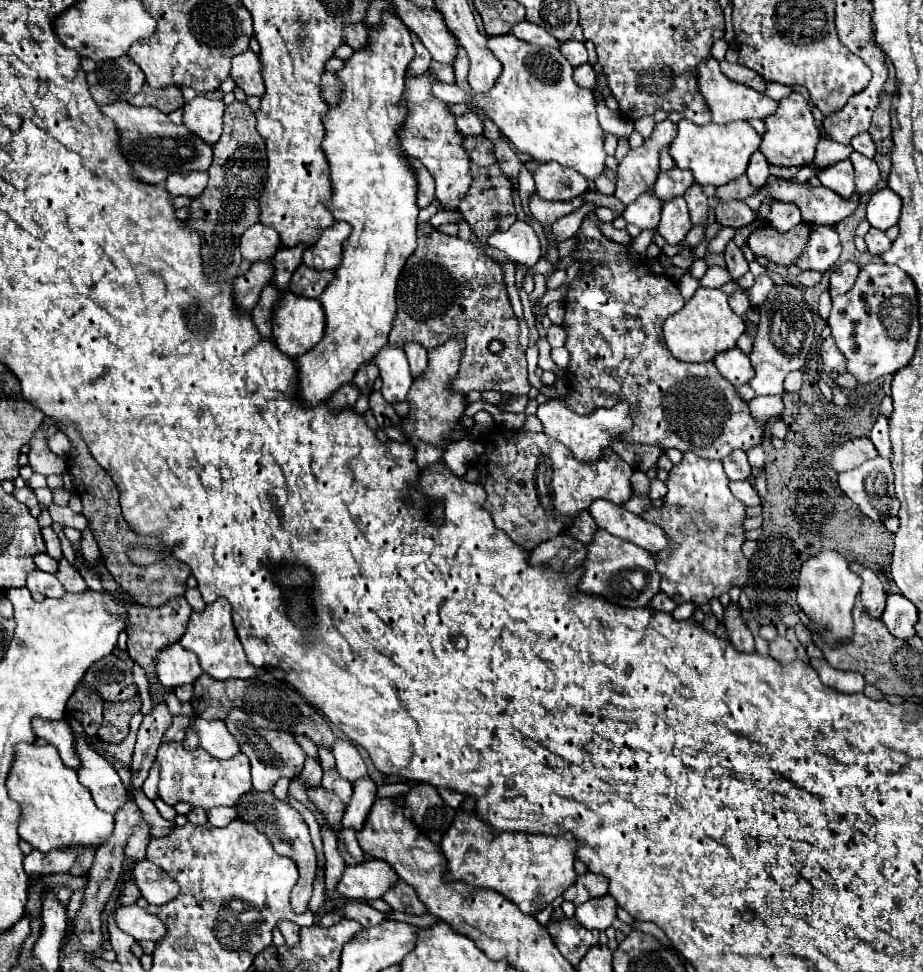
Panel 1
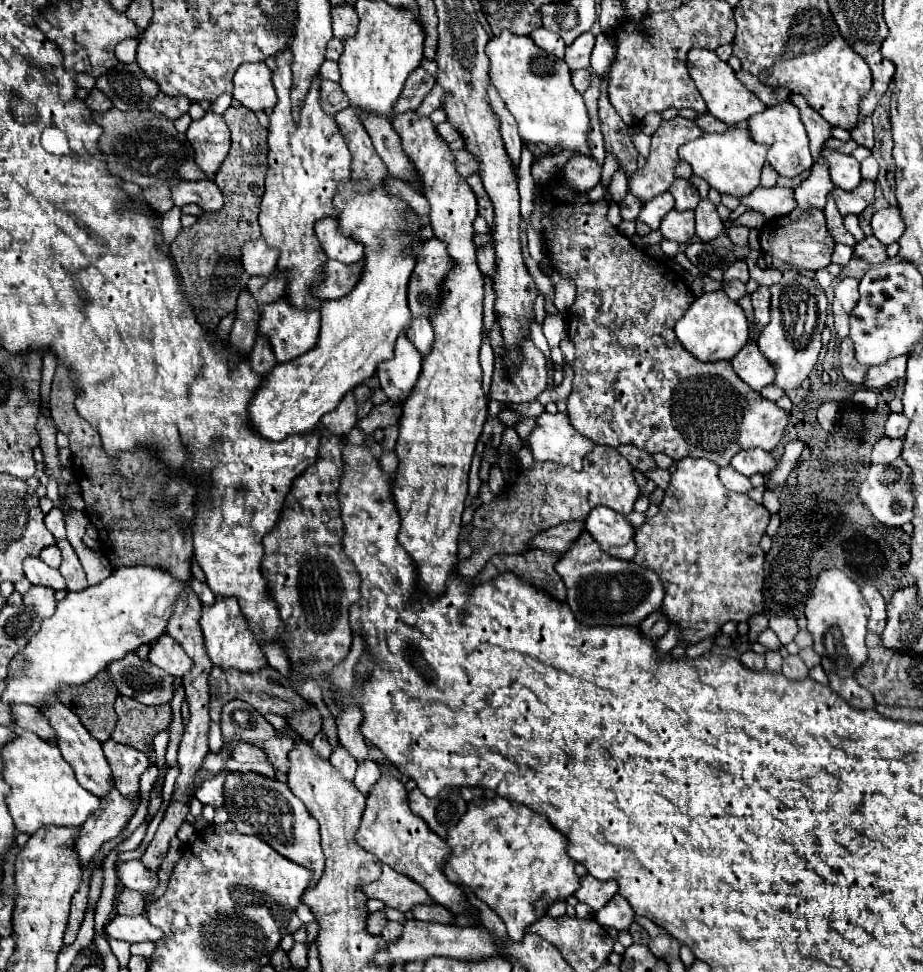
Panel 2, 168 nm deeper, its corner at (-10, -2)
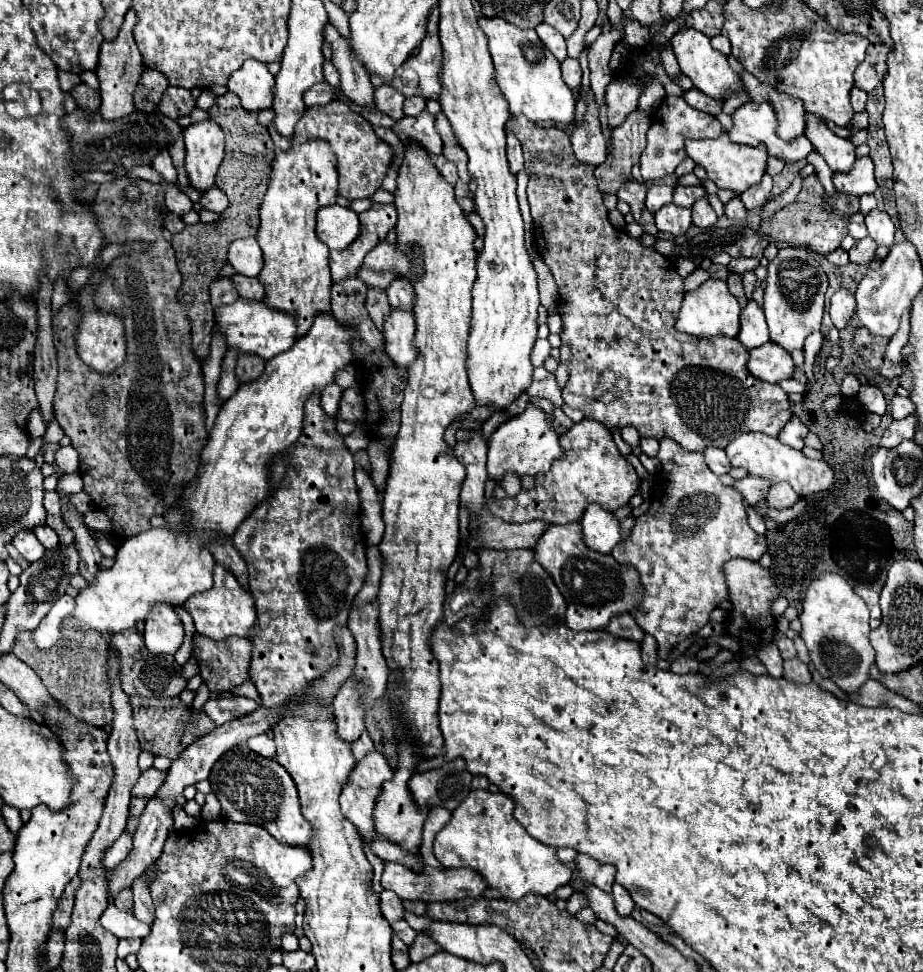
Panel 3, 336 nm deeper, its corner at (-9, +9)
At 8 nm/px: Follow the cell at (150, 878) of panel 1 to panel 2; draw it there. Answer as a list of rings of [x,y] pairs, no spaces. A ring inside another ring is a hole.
[[[140,859],[124,861],[118,865],[118,879],[124,887],[140,891],[140,893],[154,893],[158,889],[158,875],[150,871]]]

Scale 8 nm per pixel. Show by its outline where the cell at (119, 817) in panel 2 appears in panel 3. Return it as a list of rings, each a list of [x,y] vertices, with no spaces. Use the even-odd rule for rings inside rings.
[[[149,768],[149,770],[145,770],[141,776],[139,776],[139,780],[137,780],[137,784],[133,786],[133,796],[155,796],[157,792],[159,792],[159,788],[161,788],[161,784],[165,782],[165,776],[167,776],[167,772],[159,772],[159,770],[155,770],[155,768]]]

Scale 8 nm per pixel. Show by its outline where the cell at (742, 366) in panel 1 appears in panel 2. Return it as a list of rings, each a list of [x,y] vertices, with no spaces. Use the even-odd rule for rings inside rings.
[[[748,341],[742,347],[742,351],[732,359],[732,367],[734,373],[754,391],[760,391],[774,381],[774,367],[770,367],[770,363],[762,359],[754,341]]]

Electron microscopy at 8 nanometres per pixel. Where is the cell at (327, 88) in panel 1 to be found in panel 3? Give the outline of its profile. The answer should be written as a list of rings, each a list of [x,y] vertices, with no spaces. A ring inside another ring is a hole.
[[[325,80],[319,84],[313,84],[313,88],[309,88],[303,94],[303,102],[307,108],[311,106],[325,106],[333,100],[333,86],[329,86]]]

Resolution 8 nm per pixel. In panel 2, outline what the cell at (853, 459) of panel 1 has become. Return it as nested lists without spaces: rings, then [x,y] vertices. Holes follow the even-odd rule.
[[[882,437],[872,449],[872,463],[892,463],[896,457],[900,457],[902,445],[904,445],[902,439]]]

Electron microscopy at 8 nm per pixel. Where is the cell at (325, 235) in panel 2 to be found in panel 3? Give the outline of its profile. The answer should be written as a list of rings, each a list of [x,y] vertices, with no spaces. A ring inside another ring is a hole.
[[[339,204],[325,206],[317,212],[315,232],[329,250],[343,250],[357,238],[359,218],[353,210]]]

